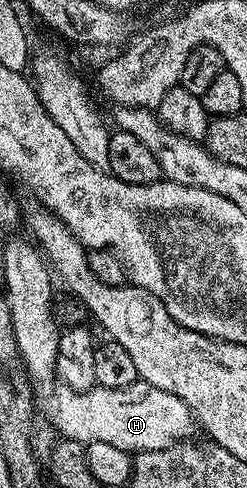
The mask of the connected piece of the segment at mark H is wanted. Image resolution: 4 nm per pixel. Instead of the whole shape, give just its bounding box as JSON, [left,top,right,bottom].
[53,381,195,453]

